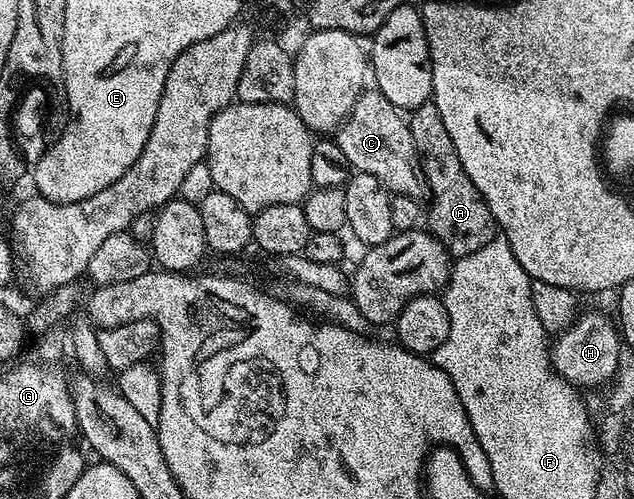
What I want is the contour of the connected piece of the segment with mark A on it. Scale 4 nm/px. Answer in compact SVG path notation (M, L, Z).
M434 102L422 104L410 113L409 123L413 146L419 156L419 165L431 200L431 205L425 208L426 227L435 239L443 243L443 249L452 258L468 256L481 250L481 246L496 239L497 225L485 198L477 186L473 186L469 174L465 174L461 158L457 158L457 150L453 146L453 138L449 138L449 130L445 130L441 110L437 110Z

